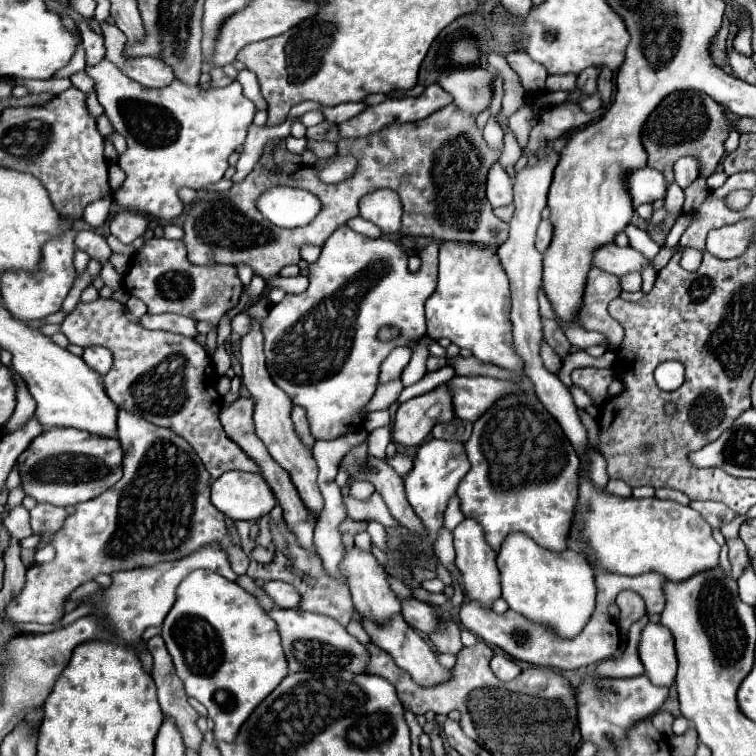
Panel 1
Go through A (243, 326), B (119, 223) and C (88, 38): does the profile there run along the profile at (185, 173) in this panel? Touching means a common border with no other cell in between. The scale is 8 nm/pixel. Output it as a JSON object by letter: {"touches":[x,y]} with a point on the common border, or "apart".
{"A":"apart","B":{"touches":[135,211]},"C":{"touches":[96,64]}}

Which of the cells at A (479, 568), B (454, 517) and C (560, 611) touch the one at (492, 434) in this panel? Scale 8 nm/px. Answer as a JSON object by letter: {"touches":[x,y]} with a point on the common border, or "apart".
{"A":{"touches":[483,532]},"B":{"touches":[460,505]},"C":{"touches":[533,540]}}

